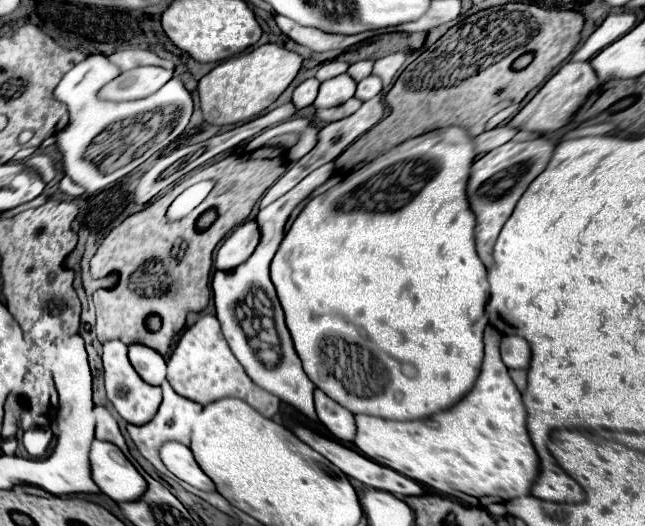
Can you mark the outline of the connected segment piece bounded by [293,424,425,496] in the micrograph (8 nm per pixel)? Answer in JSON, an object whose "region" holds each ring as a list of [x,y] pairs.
{"region":[[[295,424],[295,426],[293,426],[293,432],[295,432],[295,436],[297,436],[299,440],[303,440],[305,444],[309,444],[313,450],[317,450],[321,456],[325,456],[325,458],[327,458],[329,462],[333,462],[337,468],[341,468],[349,478],[355,478],[355,480],[363,482],[365,486],[371,486],[371,488],[377,488],[377,490],[385,490],[385,492],[391,492],[391,494],[395,494],[395,496],[421,496],[421,494],[425,492],[415,480],[411,480],[411,478],[407,478],[407,476],[401,476],[399,472],[395,472],[395,470],[391,470],[391,468],[387,468],[387,466],[381,466],[381,464],[377,464],[377,462],[365,458],[363,454],[359,454],[359,452],[347,448],[345,444],[341,444],[341,442],[337,442],[337,440],[331,440],[331,438],[327,438],[327,436],[321,436],[321,434],[317,434],[317,432],[313,432],[313,430],[307,428],[307,426]]]}

